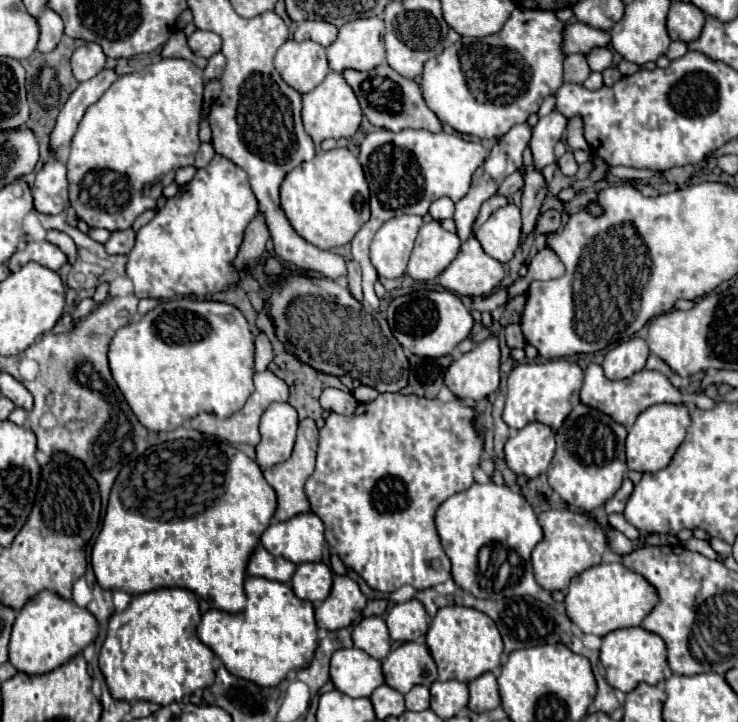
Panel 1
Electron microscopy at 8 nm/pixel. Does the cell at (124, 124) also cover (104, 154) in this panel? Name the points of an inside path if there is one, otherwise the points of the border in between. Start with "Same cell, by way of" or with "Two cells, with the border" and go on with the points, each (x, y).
Same cell, by way of (113, 139)

